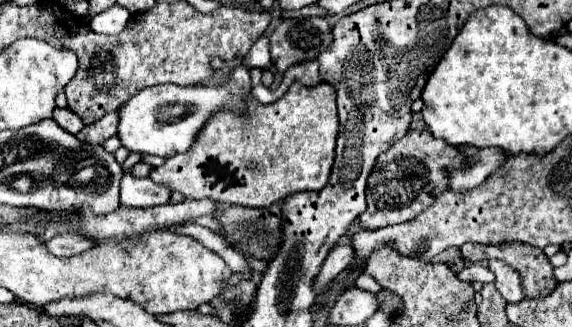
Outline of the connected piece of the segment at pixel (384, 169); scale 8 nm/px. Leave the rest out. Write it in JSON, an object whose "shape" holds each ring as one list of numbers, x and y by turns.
{"shape":[[409,131,377,159,367,183,367,211,359,217,365,229,379,229,413,219,429,207,449,183,449,173,465,161,459,147,435,139,429,131]]}

